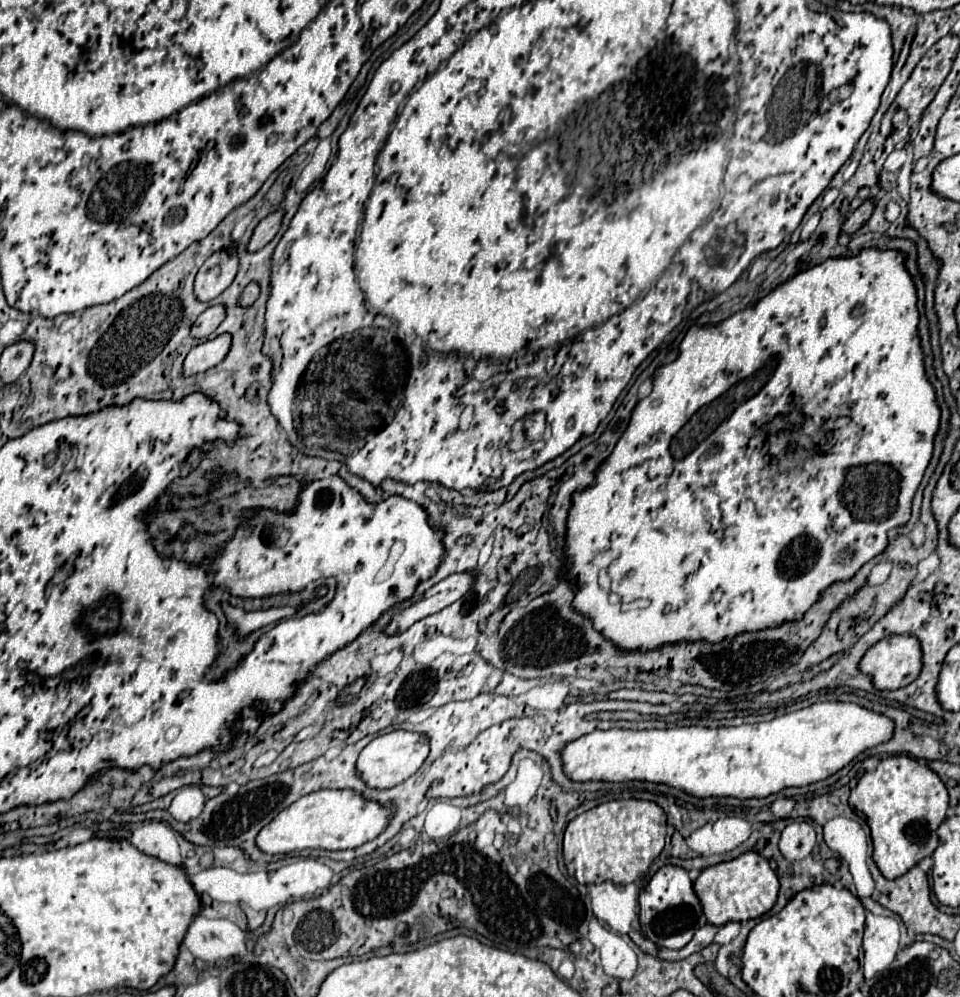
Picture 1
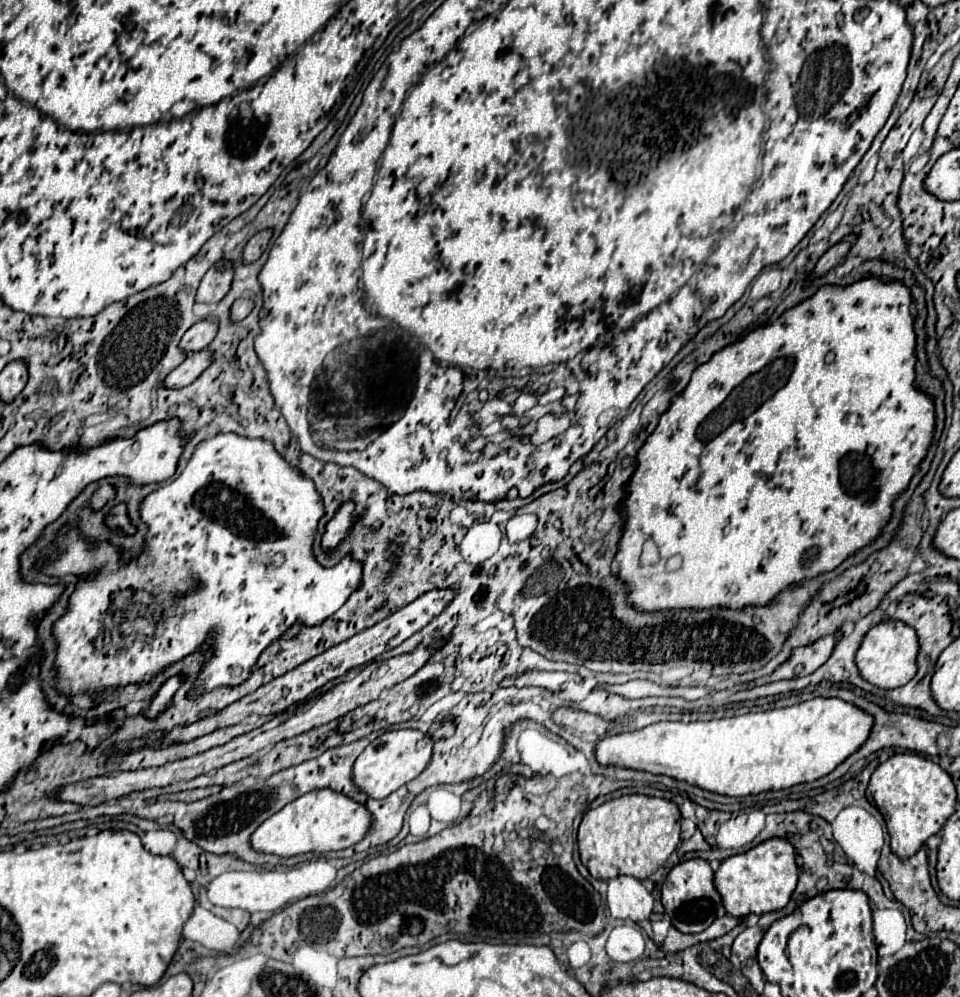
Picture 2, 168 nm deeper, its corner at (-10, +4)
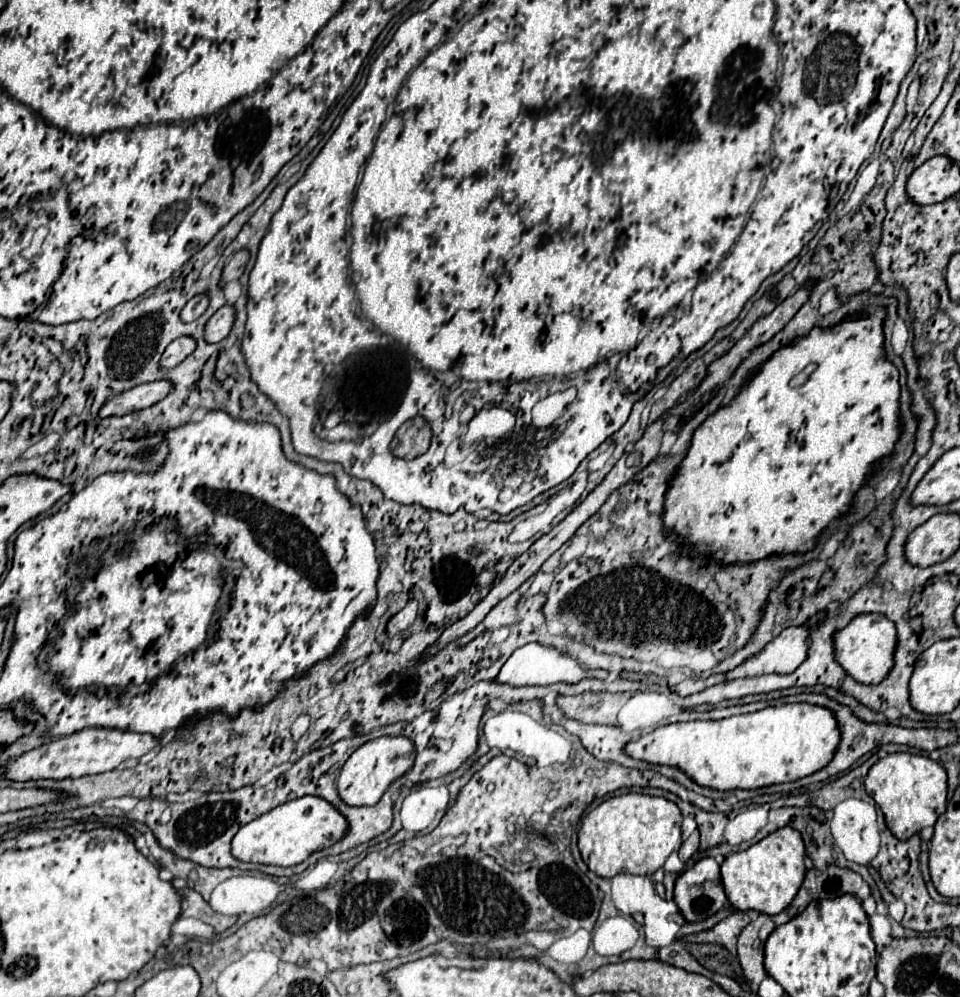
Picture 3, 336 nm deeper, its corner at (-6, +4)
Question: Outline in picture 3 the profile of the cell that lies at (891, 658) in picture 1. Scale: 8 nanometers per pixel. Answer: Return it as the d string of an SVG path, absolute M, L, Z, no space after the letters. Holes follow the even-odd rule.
M866 613L852 619L852 623L846 625L842 631L838 631L834 637L838 663L844 667L844 671L850 677L854 677L864 685L878 685L890 675L894 667L896 645L898 645L896 625L888 617L878 613Z

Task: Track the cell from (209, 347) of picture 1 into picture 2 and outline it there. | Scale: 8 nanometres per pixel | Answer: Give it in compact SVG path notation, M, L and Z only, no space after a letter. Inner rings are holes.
M208 349L192 353L192 357L186 357L186 361L180 367L176 367L172 373L168 373L168 377L164 379L164 387L180 389L180 387L190 385L192 381L196 381L200 377L200 373L210 365L210 361L212 361L212 353Z

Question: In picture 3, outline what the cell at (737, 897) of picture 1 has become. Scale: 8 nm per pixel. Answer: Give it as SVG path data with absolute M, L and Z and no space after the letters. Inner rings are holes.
M778 829L762 841L754 843L746 851L732 853L720 867L722 885L728 901L738 911L758 911L766 915L778 915L796 897L804 881L804 843L796 829Z

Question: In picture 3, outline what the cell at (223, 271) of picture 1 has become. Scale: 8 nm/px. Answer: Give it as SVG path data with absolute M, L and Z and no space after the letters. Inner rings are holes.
M198 293L198 295L194 295L186 305L184 305L184 309L182 309L182 313L180 313L180 317L182 317L182 321L194 321L194 319L198 319L204 311L206 311L206 307L208 307L208 293Z

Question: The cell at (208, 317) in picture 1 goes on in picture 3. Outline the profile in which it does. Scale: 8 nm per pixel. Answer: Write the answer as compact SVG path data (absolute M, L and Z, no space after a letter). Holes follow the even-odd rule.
M184 335L184 337L174 339L174 341L166 347L166 351L164 351L162 359L160 359L160 367L166 367L166 369L176 367L176 365L182 363L194 349L196 349L196 339L194 339L192 335Z

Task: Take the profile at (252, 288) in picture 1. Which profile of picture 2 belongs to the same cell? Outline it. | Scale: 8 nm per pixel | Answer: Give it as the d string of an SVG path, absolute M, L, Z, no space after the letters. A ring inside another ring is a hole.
M236 299L230 307L230 319L232 321L242 321L244 317L248 317L248 313L252 311L254 303L248 301L248 299Z

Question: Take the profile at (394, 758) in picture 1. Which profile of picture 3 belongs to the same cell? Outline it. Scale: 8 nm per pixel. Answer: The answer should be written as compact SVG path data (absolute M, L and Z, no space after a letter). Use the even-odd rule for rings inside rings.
M376 737L366 741L362 747L358 747L350 759L344 763L340 775L338 775L338 793L346 805L362 807L362 805L376 805L384 791L402 775L406 775L416 761L416 747L408 737Z

